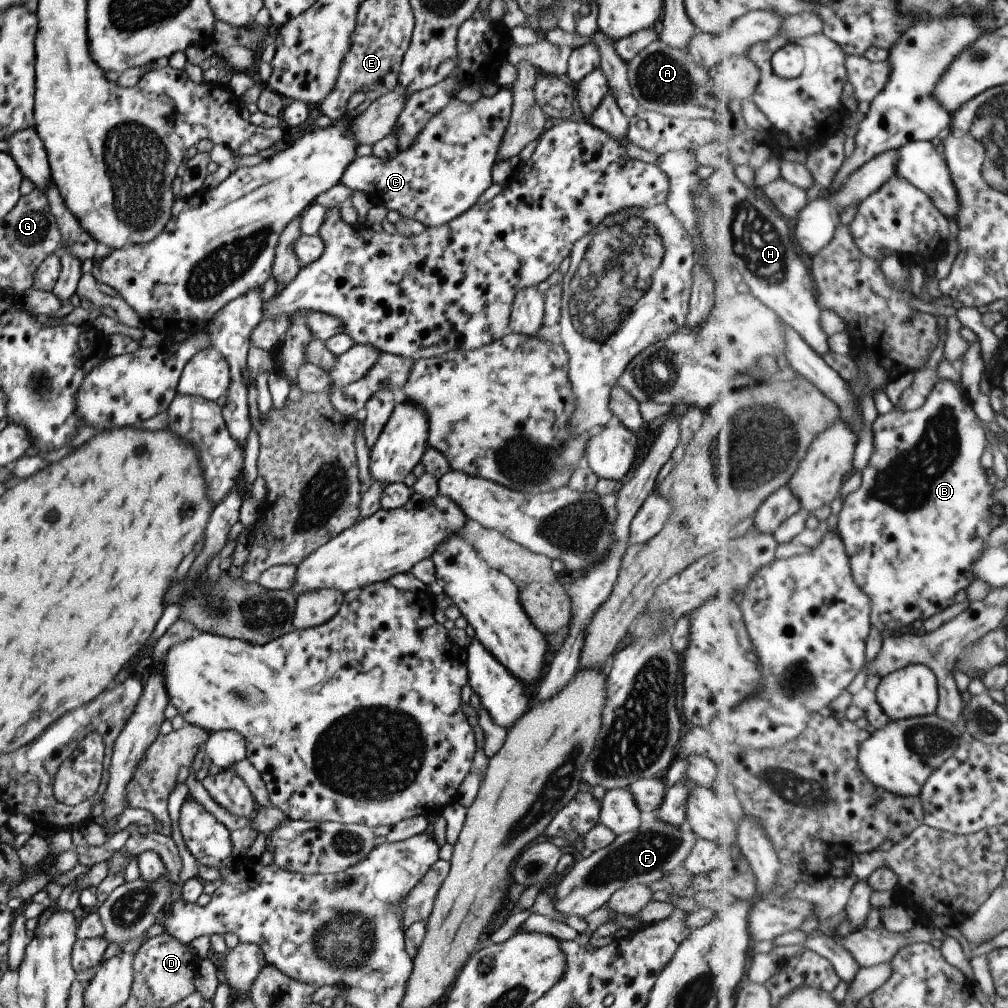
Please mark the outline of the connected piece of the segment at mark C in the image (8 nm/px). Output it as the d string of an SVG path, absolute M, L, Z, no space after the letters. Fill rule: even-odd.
M499 86L492 97L480 96L474 104L455 97L424 124L410 148L399 150L393 159L376 155L356 157L344 170L341 182L425 227L444 226L478 203L482 192L493 183L491 172L510 122L512 105L513 92L504 86Z

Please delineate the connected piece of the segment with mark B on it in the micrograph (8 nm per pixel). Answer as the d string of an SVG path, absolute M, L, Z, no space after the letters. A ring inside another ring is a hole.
M940 380L922 408L917 411L895 408L888 414L880 415L874 424L876 435L874 454L866 472L864 472L862 486L845 499L845 507L840 513L839 528L842 530L842 536L848 545L848 552L852 555L856 580L859 581L864 592L871 596L873 623L881 632L884 630L895 632L903 626L911 627L917 620L928 620L928 618L944 612L946 608L956 604L959 592L968 590L977 580L976 564L988 552L988 544L990 544L988 540L991 539L992 532L997 529L996 526L991 526L988 521L992 516L992 506L998 502L998 500L992 500L995 486L990 486L989 474L986 474L986 470L984 470L983 456L989 450L989 443L982 421L973 403L968 399L963 385L960 386L954 380Z

